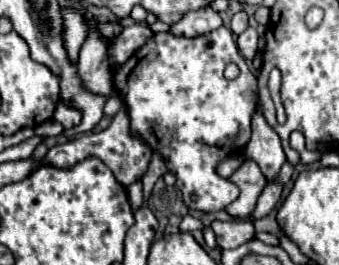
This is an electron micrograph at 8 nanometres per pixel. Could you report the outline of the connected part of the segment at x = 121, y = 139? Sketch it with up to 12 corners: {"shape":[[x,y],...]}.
{"shape":[[126,105],[106,131],[48,149],[72,167],[96,155],[124,187],[146,173],[152,149],[132,133]]}

